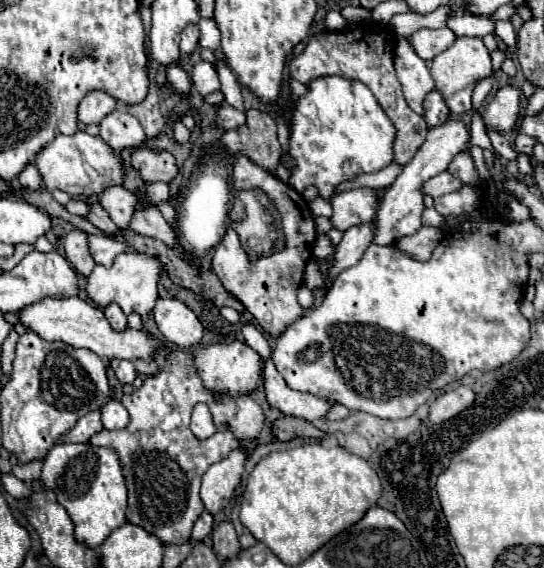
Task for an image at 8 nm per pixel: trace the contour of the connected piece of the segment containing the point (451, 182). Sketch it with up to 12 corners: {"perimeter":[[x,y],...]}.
{"perimeter":[[448,171],[430,177],[422,193],[430,197],[446,195],[462,187]]}

